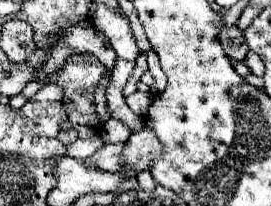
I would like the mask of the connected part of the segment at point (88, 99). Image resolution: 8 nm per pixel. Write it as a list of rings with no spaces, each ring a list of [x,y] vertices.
[[[71,55],[67,65],[57,71],[57,85],[63,87],[63,103],[73,125],[95,127],[99,115],[95,111],[95,89],[101,79],[109,77],[109,69],[95,55]]]

